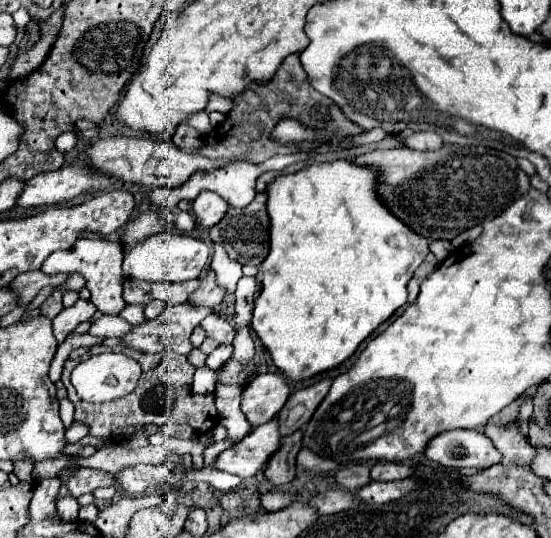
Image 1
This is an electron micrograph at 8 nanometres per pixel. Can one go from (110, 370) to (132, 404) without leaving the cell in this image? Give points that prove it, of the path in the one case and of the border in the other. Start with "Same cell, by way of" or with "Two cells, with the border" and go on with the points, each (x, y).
Two cells, with the border (74, 368), (71, 375), (71, 383), (82, 400), (104, 403), (123, 398), (136, 389), (141, 376), (141, 364), (131, 356), (123, 353), (122, 349)

